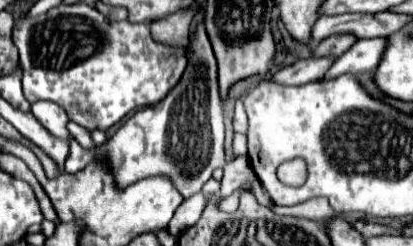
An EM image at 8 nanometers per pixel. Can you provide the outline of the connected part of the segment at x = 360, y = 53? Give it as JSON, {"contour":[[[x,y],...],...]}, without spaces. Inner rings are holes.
{"contour":[[[386,37],[358,39],[354,43],[354,47],[350,47],[344,55],[340,55],[340,59],[336,61],[336,67],[332,67],[332,71],[328,71],[328,75],[324,79],[332,79],[342,73],[360,75],[366,71],[374,71],[380,65],[380,59],[382,59],[386,47],[388,47]]]}

